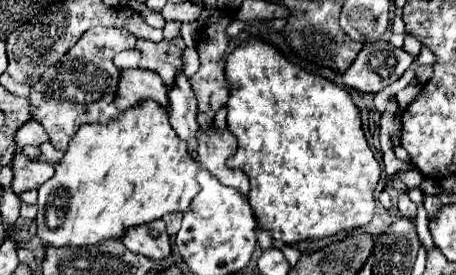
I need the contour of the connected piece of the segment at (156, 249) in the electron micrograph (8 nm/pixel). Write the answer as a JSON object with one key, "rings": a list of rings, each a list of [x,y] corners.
{"rings":[[[162,221],[146,223],[144,227],[132,227],[132,231],[124,235],[122,243],[132,253],[140,253],[150,259],[166,259],[172,253],[172,243]]]}

